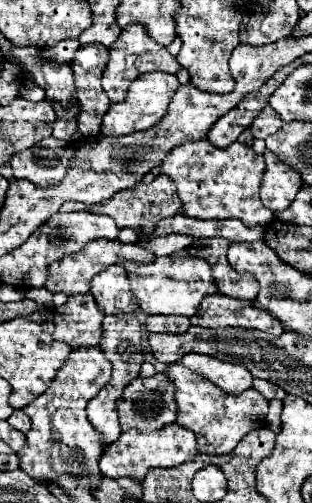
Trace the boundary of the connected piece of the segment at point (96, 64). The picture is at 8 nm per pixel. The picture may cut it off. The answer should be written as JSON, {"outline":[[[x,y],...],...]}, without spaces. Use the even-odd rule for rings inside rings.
{"outline":[[[90,43],[76,51],[74,61],[72,61],[72,71],[78,81],[80,79],[90,81],[90,79],[98,77],[98,71],[100,73],[104,71],[106,63],[108,63],[108,49],[104,45]]]}

